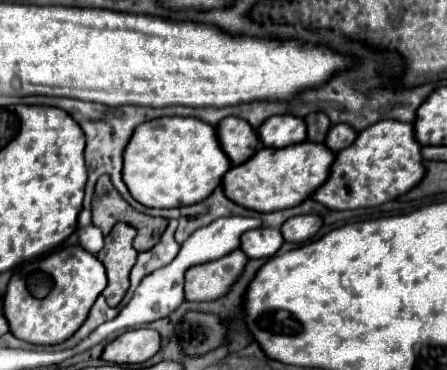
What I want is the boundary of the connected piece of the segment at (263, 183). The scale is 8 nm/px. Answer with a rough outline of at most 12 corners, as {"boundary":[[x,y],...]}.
{"boundary":[[303,141],[259,147],[223,175],[233,203],[295,207],[325,183],[335,153]]}

